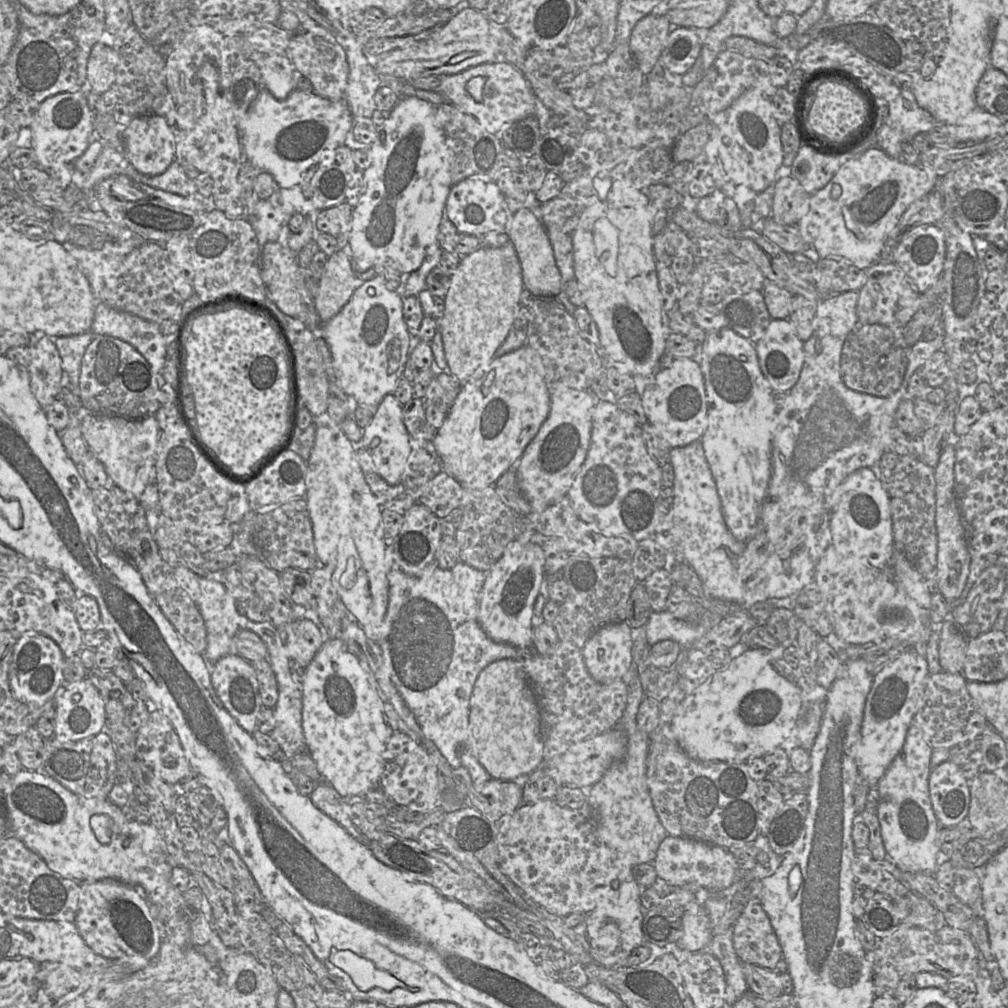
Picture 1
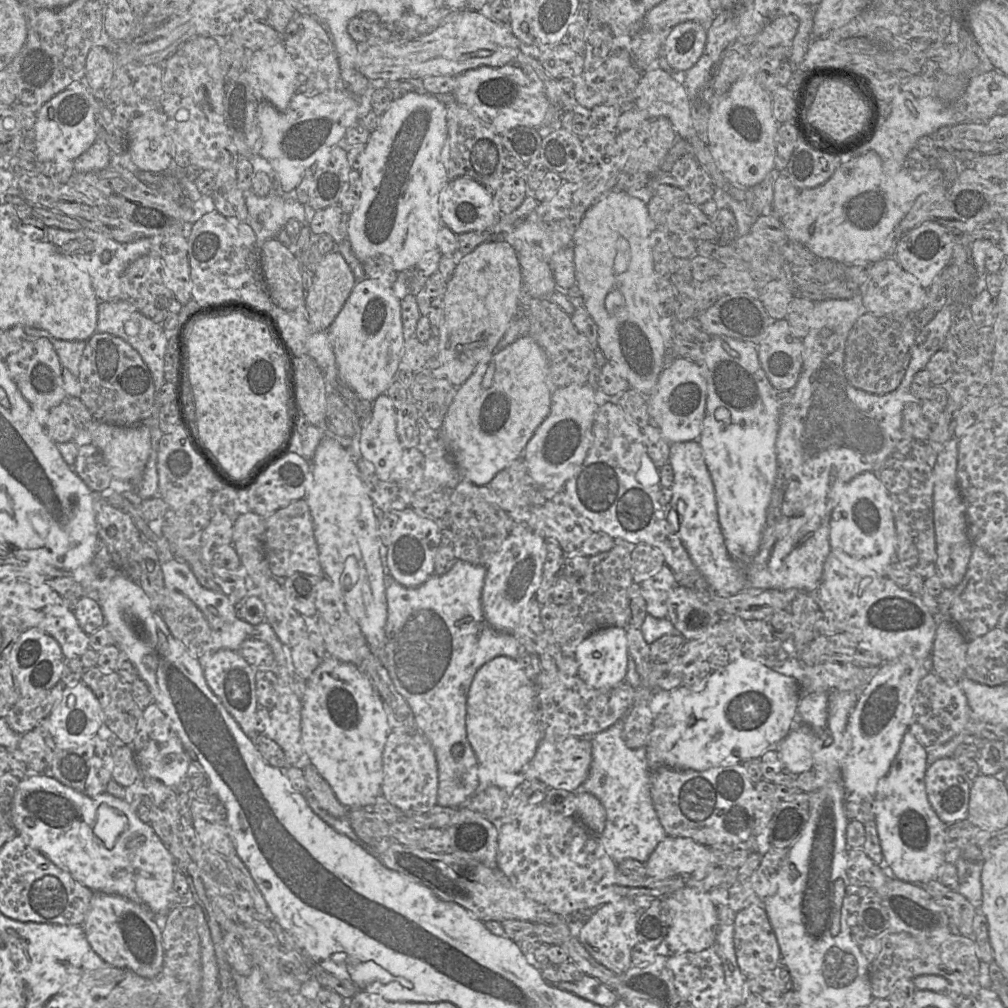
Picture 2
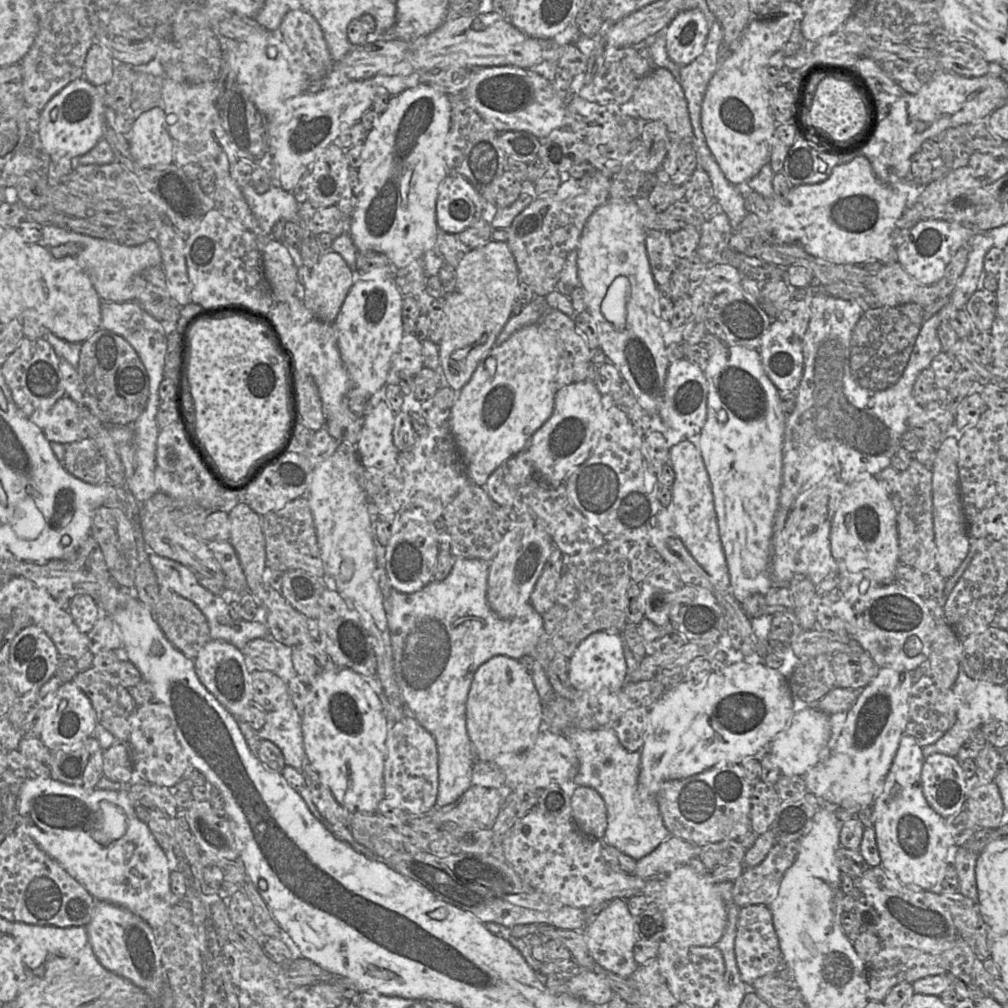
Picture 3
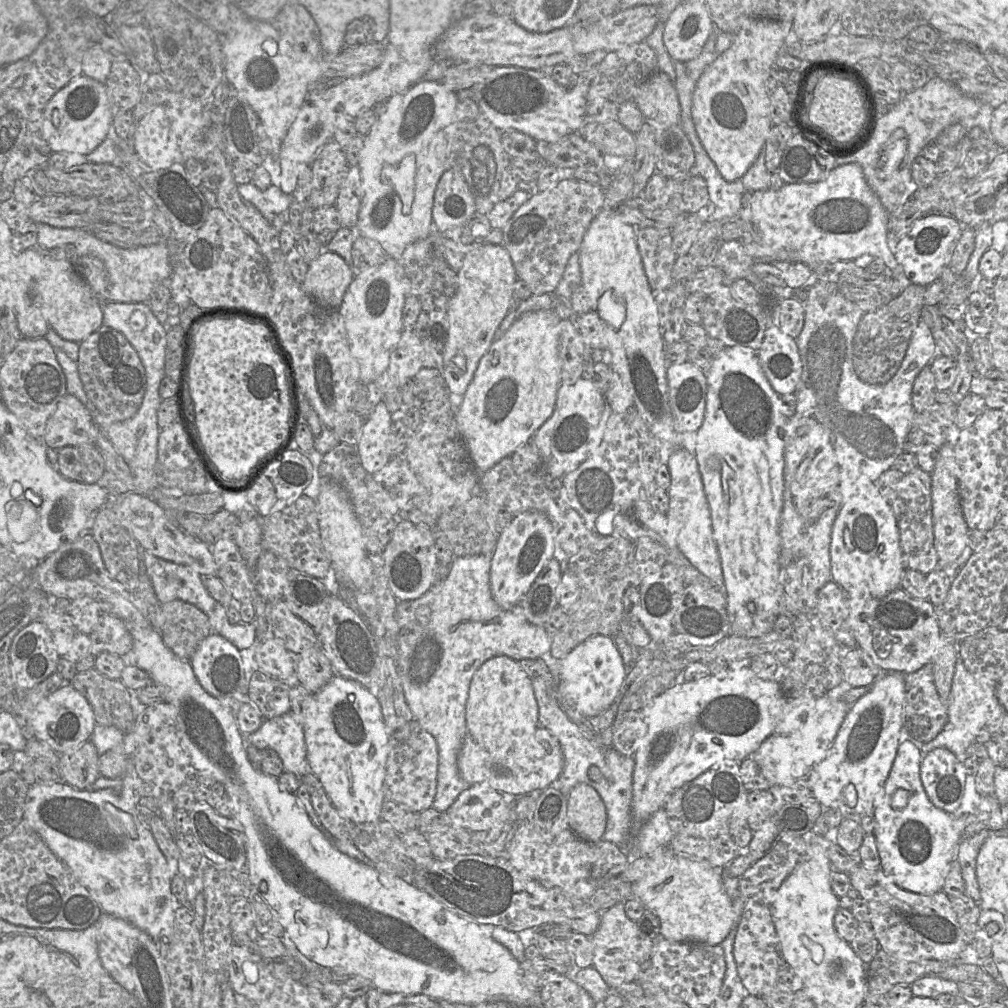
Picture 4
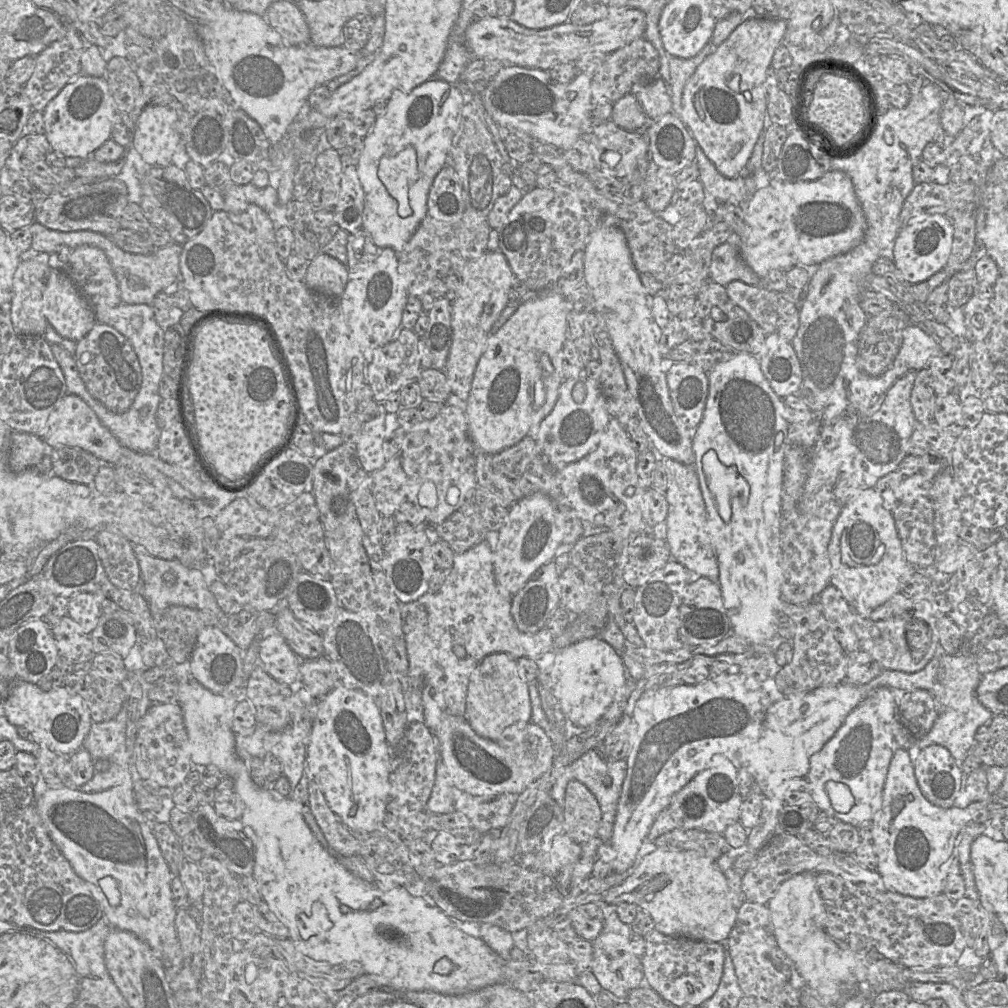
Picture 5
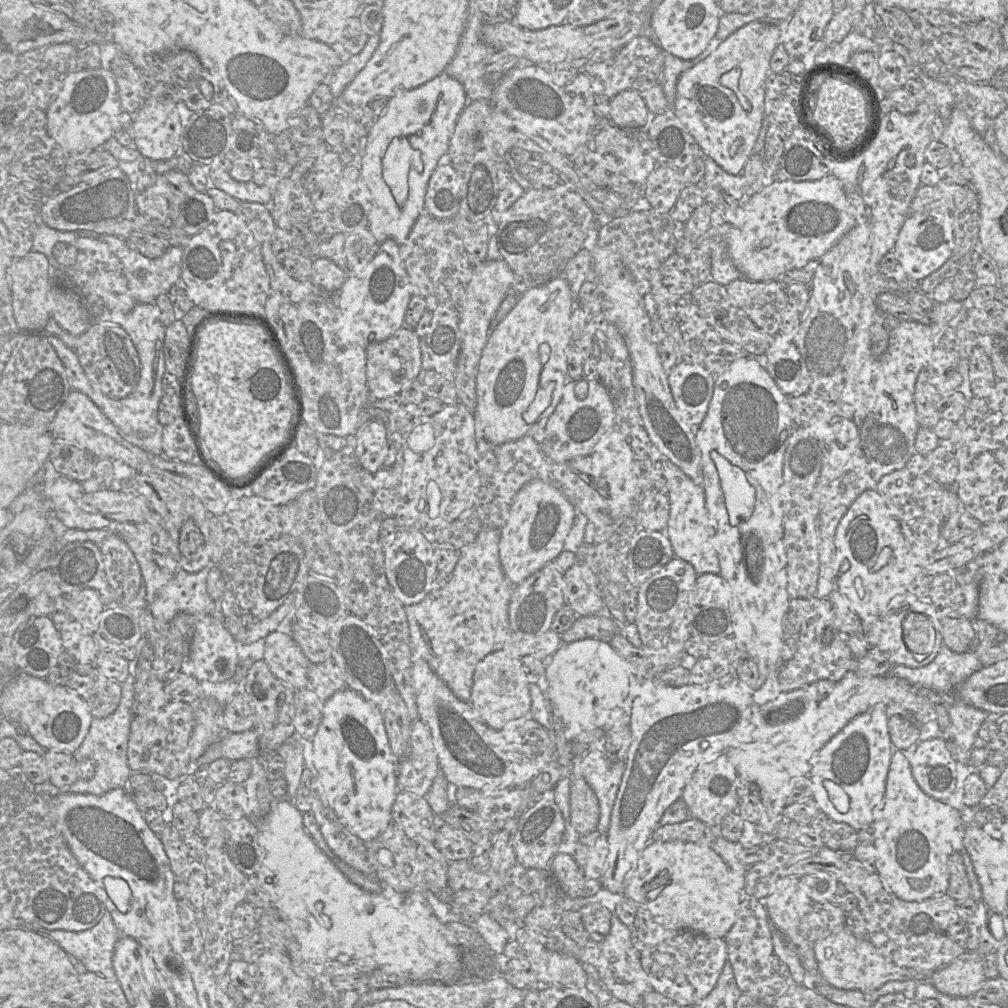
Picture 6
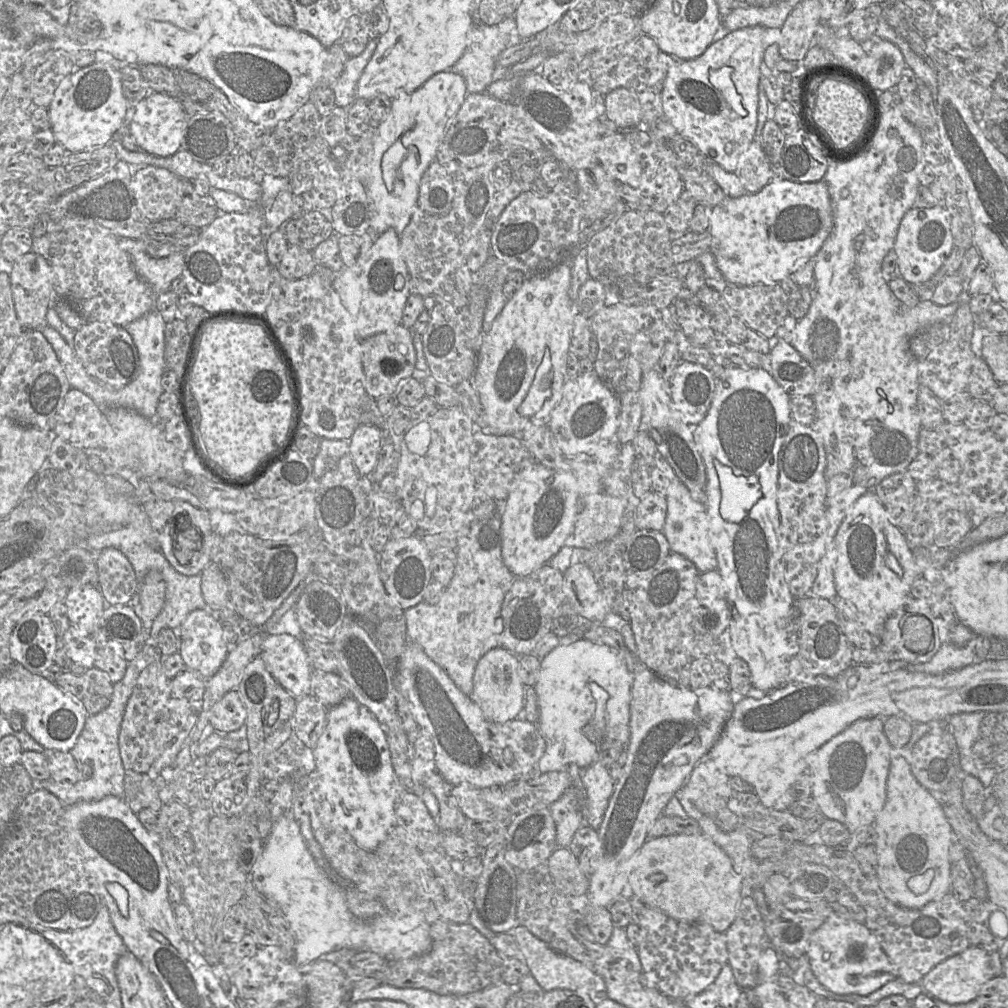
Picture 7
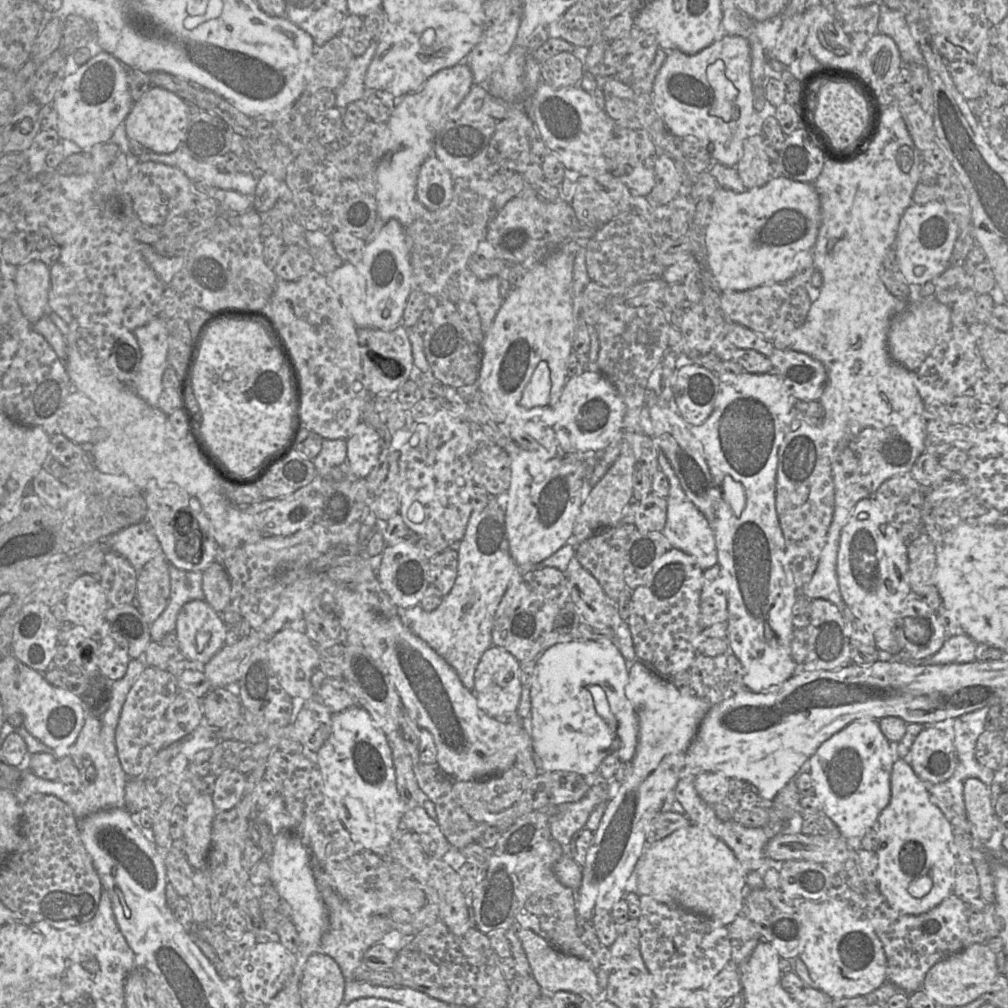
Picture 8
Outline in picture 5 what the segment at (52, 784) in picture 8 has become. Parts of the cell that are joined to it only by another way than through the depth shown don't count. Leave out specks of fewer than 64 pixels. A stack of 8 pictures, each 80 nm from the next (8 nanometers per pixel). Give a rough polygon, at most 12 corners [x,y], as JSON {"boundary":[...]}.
{"boundary":[[127,701],[113,719],[92,723],[82,748],[95,772],[79,789],[101,792],[125,781],[130,771]]}

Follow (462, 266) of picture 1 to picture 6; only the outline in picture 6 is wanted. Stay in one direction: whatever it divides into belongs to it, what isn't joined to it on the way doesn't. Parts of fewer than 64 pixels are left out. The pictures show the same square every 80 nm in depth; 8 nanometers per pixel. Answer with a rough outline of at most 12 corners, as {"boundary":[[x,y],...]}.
{"boundary":[[473,267],[459,306],[458,402],[474,413],[488,329],[515,273]]}

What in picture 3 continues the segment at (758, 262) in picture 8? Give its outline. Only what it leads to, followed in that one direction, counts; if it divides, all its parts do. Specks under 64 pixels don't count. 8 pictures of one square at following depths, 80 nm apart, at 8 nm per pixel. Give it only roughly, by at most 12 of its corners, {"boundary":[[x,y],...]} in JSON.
{"boundary":[[868,158],[747,213],[836,264],[897,262],[892,232],[923,186]]}

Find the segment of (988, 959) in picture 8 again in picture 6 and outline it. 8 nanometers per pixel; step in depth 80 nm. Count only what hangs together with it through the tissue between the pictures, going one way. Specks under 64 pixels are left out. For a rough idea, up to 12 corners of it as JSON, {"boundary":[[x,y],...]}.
{"boundary":[[966,951],[929,975],[941,993],[972,997],[984,956]]}

